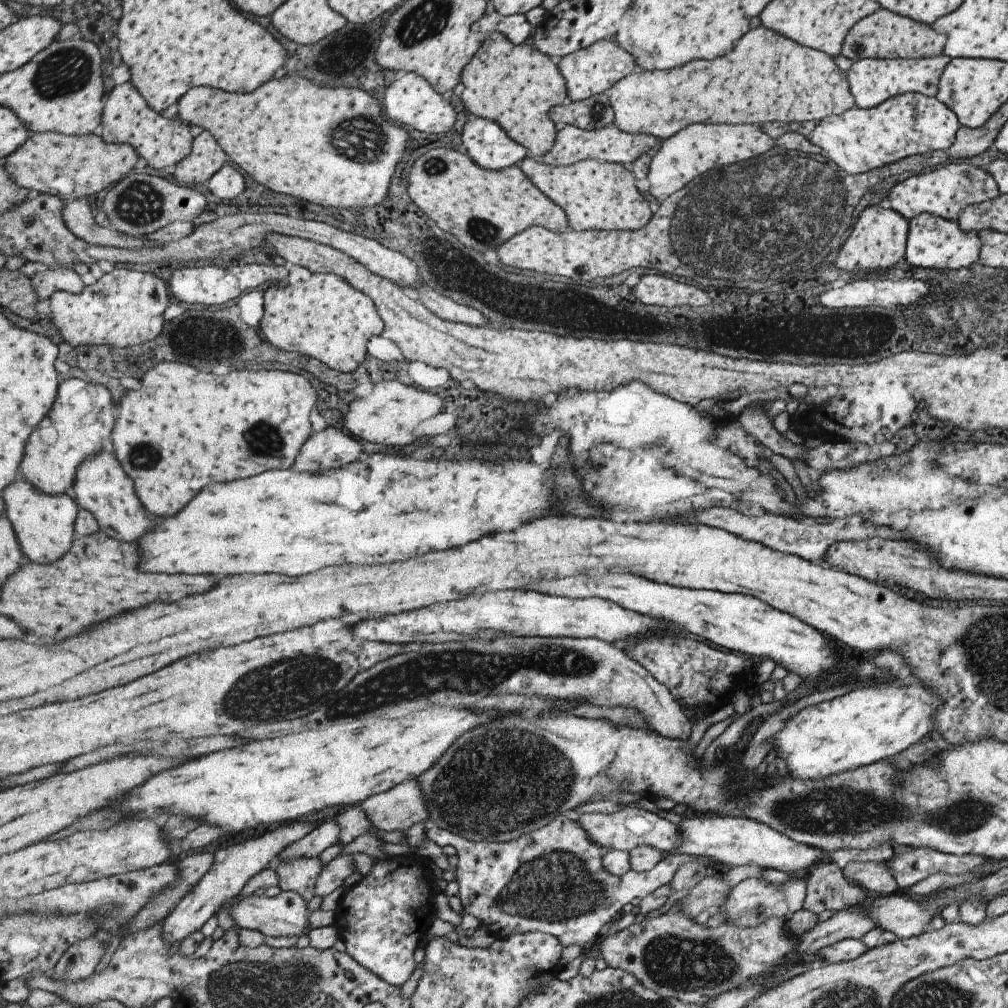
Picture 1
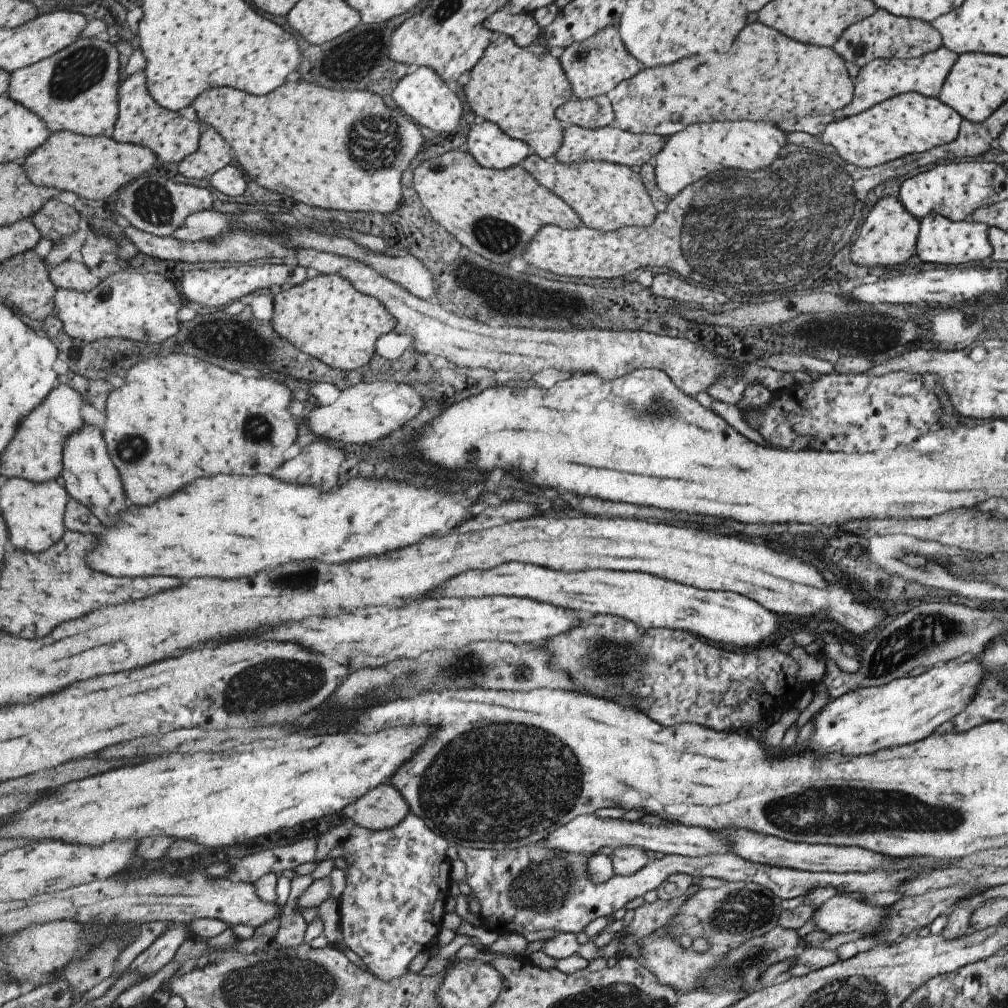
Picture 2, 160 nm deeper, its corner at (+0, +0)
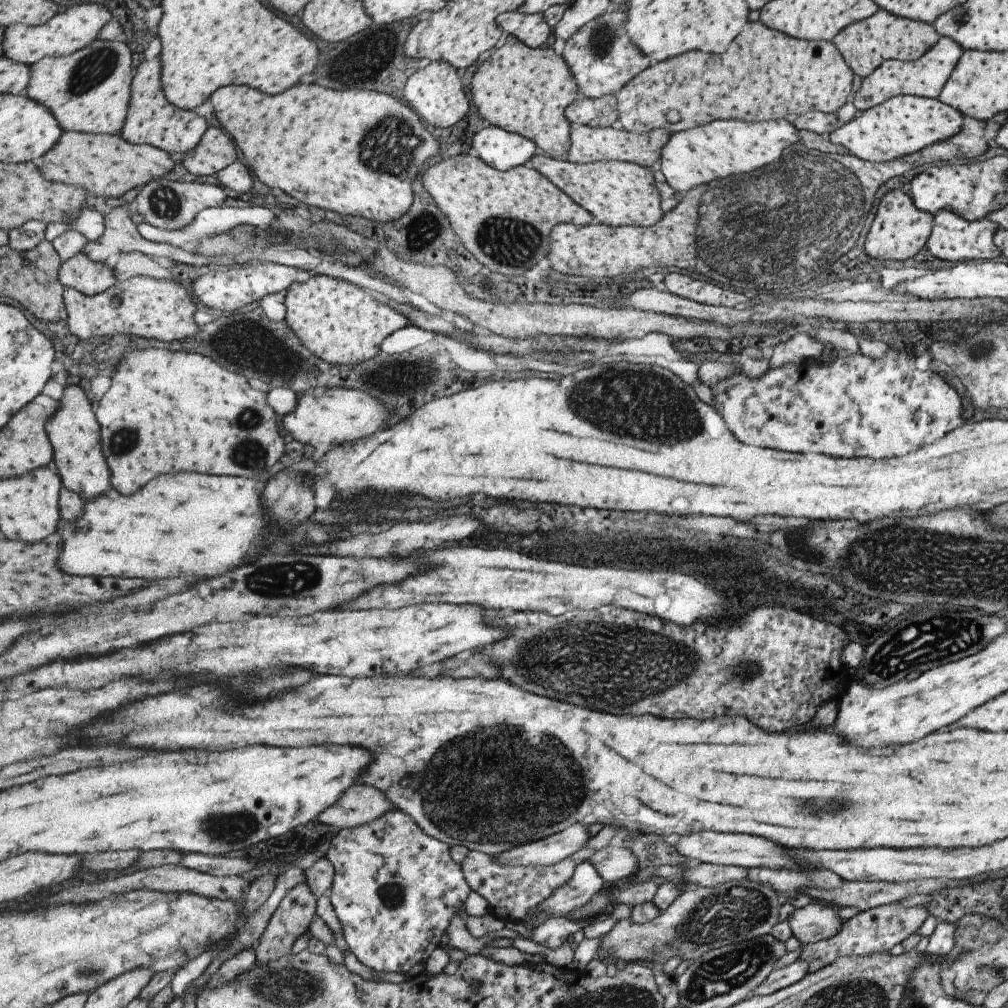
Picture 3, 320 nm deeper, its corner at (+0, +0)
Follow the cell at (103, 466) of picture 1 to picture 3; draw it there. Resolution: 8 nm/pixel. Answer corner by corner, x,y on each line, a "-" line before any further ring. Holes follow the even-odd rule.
77,384
64,386
60,409
48,420
46,429
52,439
55,464
61,474
64,486
76,492
84,501
99,498
111,489
112,467
108,465
102,449
102,424
93,412
91,399
86,390

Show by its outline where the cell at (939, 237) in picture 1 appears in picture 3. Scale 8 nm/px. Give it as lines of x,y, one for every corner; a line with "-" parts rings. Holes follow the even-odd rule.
938,210
932,218
930,235
926,240
927,250
939,260
959,262
959,260
998,260
1001,256
993,244
993,233
999,229
996,222
987,218
968,221
956,215
953,211

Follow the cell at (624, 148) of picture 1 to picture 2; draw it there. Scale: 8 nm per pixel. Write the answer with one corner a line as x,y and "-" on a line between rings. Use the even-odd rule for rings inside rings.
568,125
564,132
564,144
557,149
555,161
565,164
583,161
603,161
616,165
641,166
651,163
654,156
663,148
666,137
649,133
630,133
609,126
585,129

